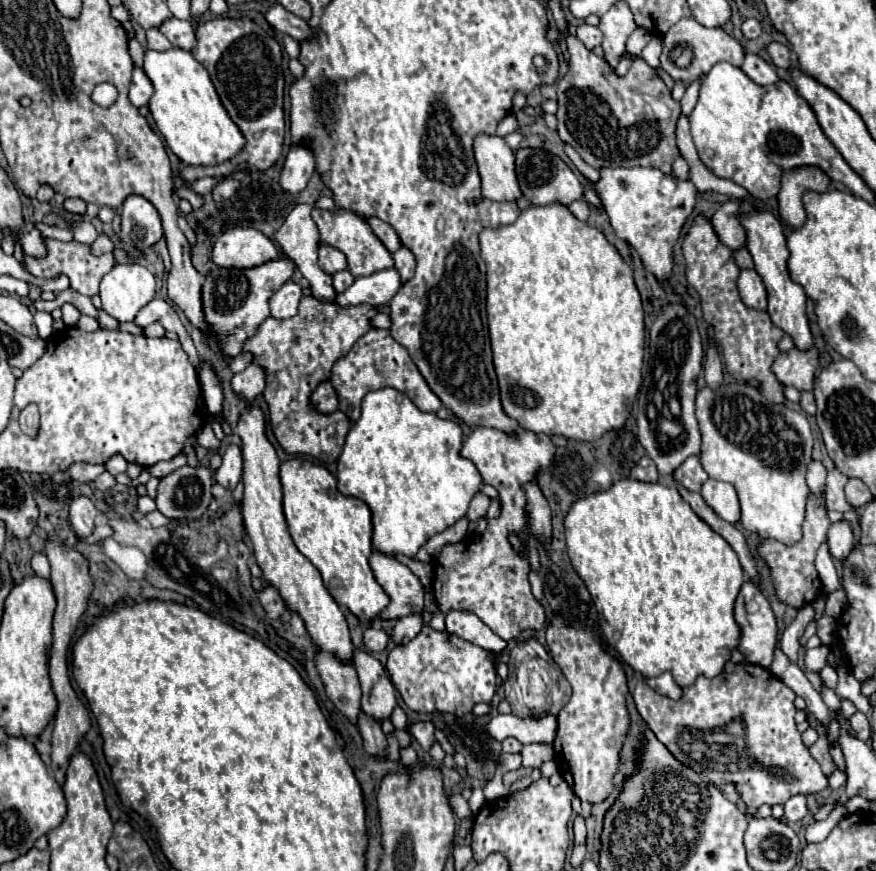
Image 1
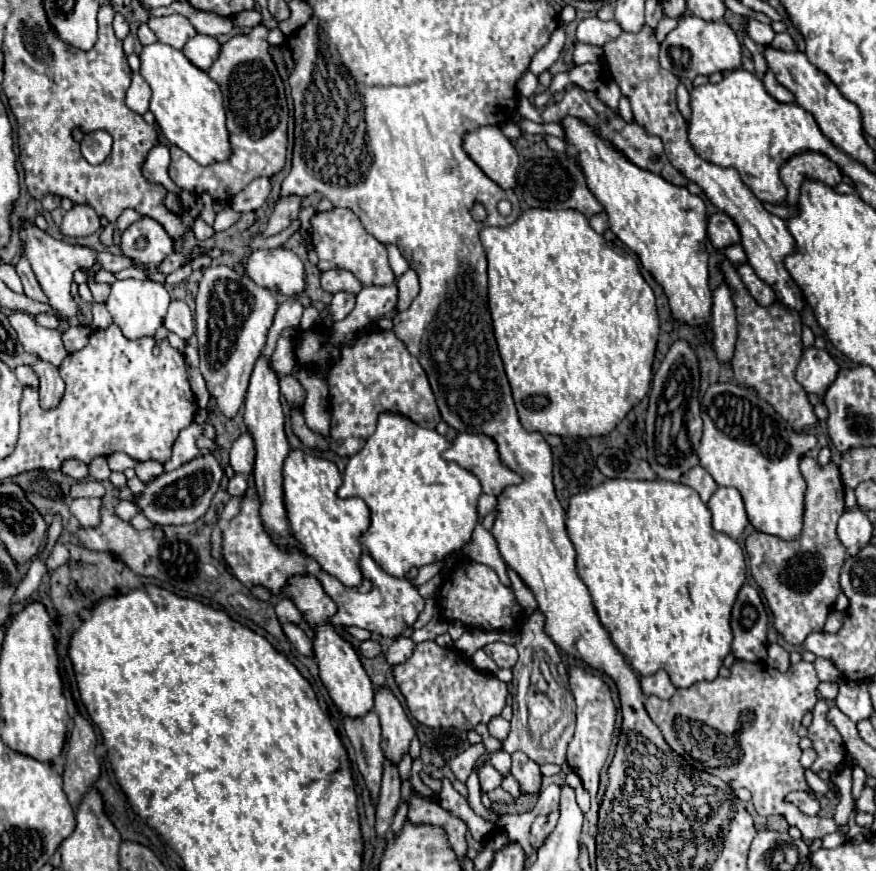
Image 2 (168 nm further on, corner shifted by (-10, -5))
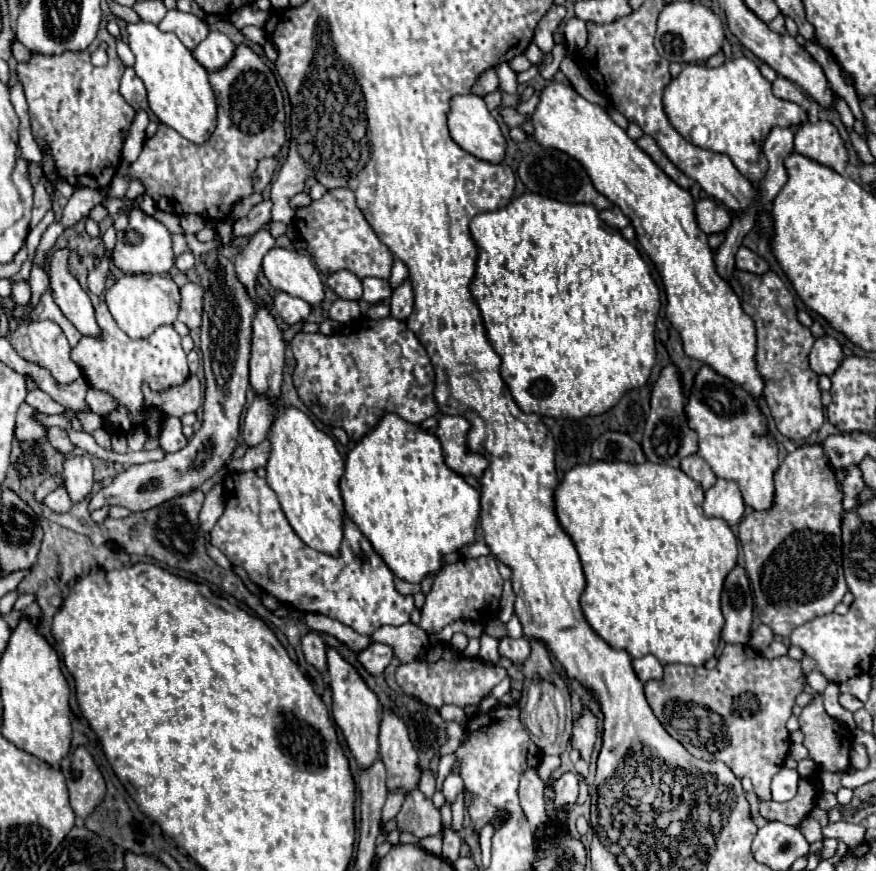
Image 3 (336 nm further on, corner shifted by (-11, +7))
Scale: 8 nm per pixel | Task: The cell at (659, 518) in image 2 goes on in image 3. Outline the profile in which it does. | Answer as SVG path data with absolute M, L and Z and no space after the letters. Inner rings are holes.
M591 462L591 464L579 464L565 472L563 480L555 488L555 514L561 524L561 528L567 532L567 536L573 540L579 560L583 564L583 574L585 574L585 590L581 594L581 608L585 614L587 624L597 632L599 638L603 638L611 648L625 650L633 658L641 658L647 654L657 654L661 658L661 664L691 664L691 666L703 666L709 658L713 658L715 648L721 640L721 630L723 630L723 614L719 608L719 598L723 590L725 576L731 572L731 568L737 564L737 538L733 536L731 528L727 526L725 520L721 518L707 518L703 514L703 488L691 480L681 468L671 468L665 464L653 464L653 462L643 462L643 464L629 464L629 462Z

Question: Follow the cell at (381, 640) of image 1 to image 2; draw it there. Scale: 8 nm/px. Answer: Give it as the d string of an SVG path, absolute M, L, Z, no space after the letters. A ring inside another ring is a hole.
M366 640L366 642L362 642L360 652L362 652L366 658L376 658L376 656L382 654L382 648L380 648L380 644L378 644L376 640Z

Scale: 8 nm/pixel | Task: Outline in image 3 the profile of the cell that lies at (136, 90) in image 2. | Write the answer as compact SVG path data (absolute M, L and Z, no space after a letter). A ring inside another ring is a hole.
M127 68L123 78L121 78L121 88L119 88L121 96L125 98L125 102L135 108L135 110L147 110L147 92L143 82L137 78L133 68Z

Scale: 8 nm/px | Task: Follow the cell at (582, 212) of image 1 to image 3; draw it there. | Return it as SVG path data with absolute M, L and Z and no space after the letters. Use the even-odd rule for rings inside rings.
M613 206L611 210L599 212L599 216L601 216L609 226L615 226L615 228L625 228L625 226L629 226L629 218L627 218L617 206Z

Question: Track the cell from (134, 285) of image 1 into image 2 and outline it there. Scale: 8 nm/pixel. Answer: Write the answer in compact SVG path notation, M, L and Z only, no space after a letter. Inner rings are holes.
M134 278L116 280L106 300L106 308L112 320L120 326L122 334L130 340L138 340L142 336L154 336L156 328L162 326L168 304L170 304L170 294L162 284L152 282L152 280L134 280Z

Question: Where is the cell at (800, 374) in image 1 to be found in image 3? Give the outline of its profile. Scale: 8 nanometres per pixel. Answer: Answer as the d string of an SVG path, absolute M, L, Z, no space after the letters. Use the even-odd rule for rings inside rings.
M823 336L823 338L815 340L813 350L809 354L809 364L811 364L813 372L831 376L837 370L837 366L841 364L841 360L843 360L841 344L833 336Z

